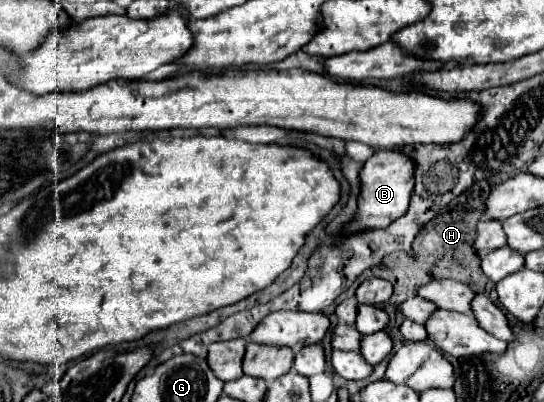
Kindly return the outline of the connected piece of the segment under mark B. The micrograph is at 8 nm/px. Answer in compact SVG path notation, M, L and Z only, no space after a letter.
M376 150L360 170L360 196L356 216L346 224L346 228L340 234L352 236L364 230L390 226L390 222L406 214L412 190L414 190L414 164L400 150Z

